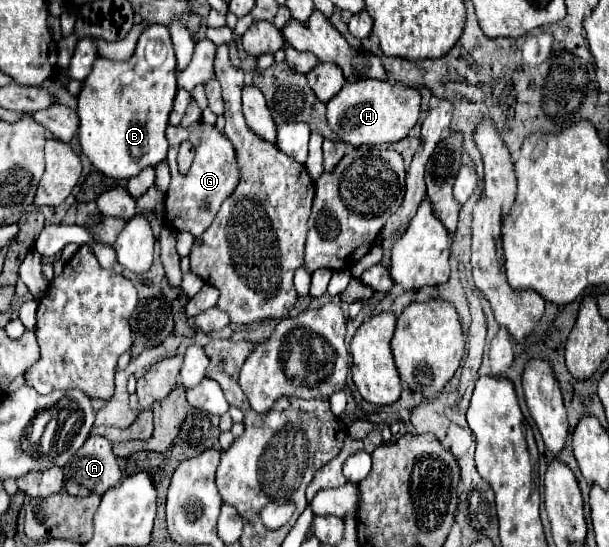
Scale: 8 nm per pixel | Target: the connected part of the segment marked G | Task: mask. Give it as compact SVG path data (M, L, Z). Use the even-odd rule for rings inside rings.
M196 121L188 127L168 127L166 129L166 139L170 143L170 151L166 157L166 163L170 165L170 187L166 193L166 221L172 229L176 231L188 231L194 237L200 237L208 225L212 225L220 205L224 203L226 197L230 197L236 189L236 185L240 183L240 169L238 169L238 161L236 161L236 151L230 145L228 137L224 133L220 133L214 125L208 125L204 121ZM182 141L190 141L196 149L196 157L194 163L188 171L186 177L182 177L178 173L178 165L176 165L176 153L178 153L178 145ZM204 203L208 203L208 209L204 209Z

